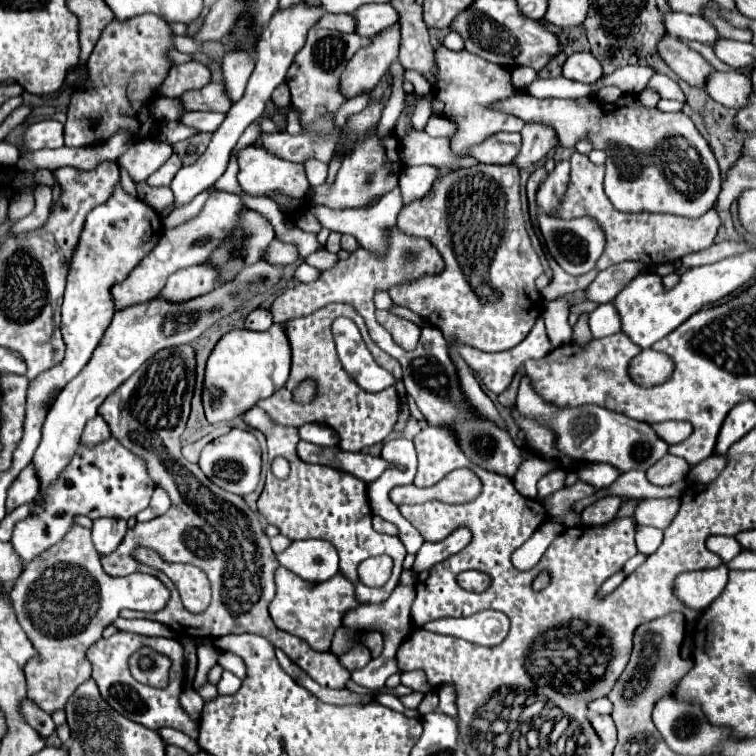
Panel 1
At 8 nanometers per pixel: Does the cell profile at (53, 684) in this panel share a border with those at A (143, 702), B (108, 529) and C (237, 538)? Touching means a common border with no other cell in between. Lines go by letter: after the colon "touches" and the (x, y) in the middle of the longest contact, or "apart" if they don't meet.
A: touches (88, 659)
B: touches (93, 543)
C: touches (141, 573)

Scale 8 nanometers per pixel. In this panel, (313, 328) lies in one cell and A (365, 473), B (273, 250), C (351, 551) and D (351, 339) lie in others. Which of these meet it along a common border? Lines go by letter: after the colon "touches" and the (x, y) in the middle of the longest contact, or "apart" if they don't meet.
A: touches (350, 451)
B: apart
C: touches (273, 420)
D: touches (367, 349)

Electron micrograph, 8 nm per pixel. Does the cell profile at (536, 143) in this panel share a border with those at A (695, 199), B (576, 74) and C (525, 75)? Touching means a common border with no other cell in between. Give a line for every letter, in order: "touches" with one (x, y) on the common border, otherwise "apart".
A: touches (546, 124)
B: apart
C: apart

